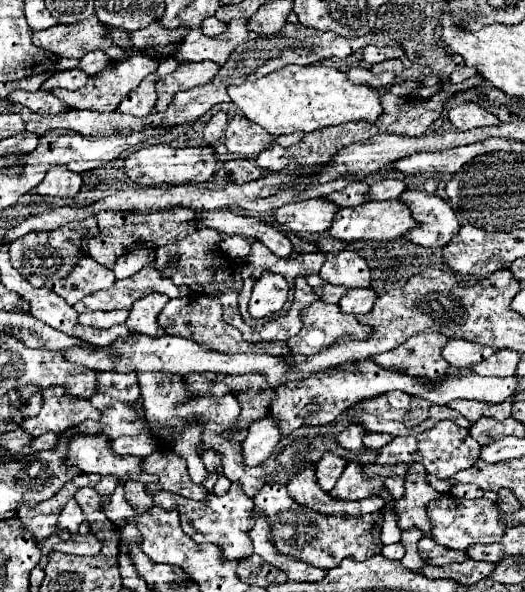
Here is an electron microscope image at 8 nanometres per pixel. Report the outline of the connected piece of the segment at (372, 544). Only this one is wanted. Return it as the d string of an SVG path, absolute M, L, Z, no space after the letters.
M277 482L263 486L263 490L255 496L255 506L257 506L257 514L263 512L269 518L269 524L273 528L273 540L275 546L279 546L279 552L295 558L303 558L317 568L335 568L347 556L355 560L365 560L373 554L379 554L383 548L381 542L383 512L373 512L363 516L321 514L291 500L287 488Z

